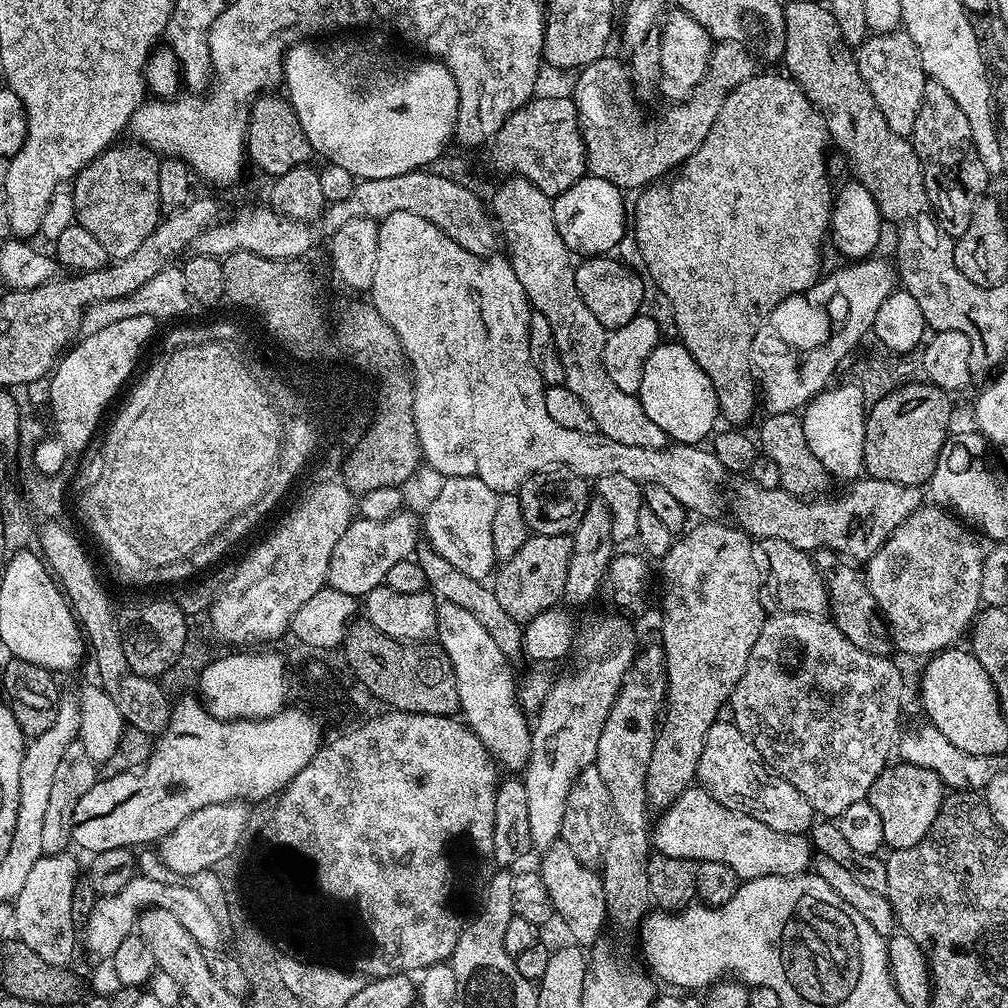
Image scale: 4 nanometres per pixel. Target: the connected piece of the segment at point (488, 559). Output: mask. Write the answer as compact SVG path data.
M449 476L441 484L444 485L437 490L436 497L433 498L424 520L422 516L423 535L424 532L428 535L425 536L427 543L431 544L438 554L442 554L442 558L446 558L446 562L450 562L450 566L454 566L459 572L470 578L481 582L487 581L487 576L489 575L489 579L493 575L498 564L496 543L494 542L494 506L498 494L476 476Z

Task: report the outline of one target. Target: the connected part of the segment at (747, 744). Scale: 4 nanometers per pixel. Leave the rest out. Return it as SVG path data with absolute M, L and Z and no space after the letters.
M719 720L707 731L696 775L699 785L727 809L757 818L779 833L805 835L815 823L809 800L789 780L771 772L760 751L730 720Z

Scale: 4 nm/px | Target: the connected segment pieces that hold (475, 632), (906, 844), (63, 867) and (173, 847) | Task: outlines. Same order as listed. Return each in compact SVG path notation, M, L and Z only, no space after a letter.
M444 602L436 609L435 639L440 647L446 650L446 654L454 666L454 674L458 682L460 712L464 723L483 742L497 765L504 767L505 764L508 768L523 769L524 765L528 763L532 749L530 720L520 706L518 680L517 677L512 677L513 665L509 664L508 659L502 654L502 650L498 650L490 630L486 630L486 626L482 626L482 622L478 622L478 618L474 618L474 614L470 610L457 604Z
M896 762L884 768L882 774L878 774L874 786L870 786L866 799L878 812L878 818L882 818L885 845L895 850L918 846L918 842L926 838L926 830L934 826L934 818L938 818L938 810L945 795L946 785L940 781L934 770Z
M71 851L49 852L38 858L34 866L30 869L30 874L26 878L26 886L22 886L22 894L18 894L14 901L14 932L38 958L46 958L54 966L63 968L71 965L72 955L78 948L78 929L71 922L70 904L73 901L73 893L78 875L76 875L76 860L71 856Z
M244 802L215 804L206 806L190 818L186 818L174 831L159 841L158 851L165 866L177 877L188 878L195 872L206 873L212 870L216 862L235 853L244 840L244 828L247 826L249 805Z

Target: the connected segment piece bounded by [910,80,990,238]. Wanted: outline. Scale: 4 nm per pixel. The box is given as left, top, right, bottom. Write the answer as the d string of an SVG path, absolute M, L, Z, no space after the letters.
M928 80L925 83L922 106L918 110L918 118L914 118L910 139L924 171L924 185L932 203L932 213L936 215L941 230L953 238L966 234L974 206L989 191L990 173L982 158L978 158L974 138L970 138L970 122L966 122L966 114L962 114L958 102L954 102L954 98L950 98L949 92L938 86L938 82Z

